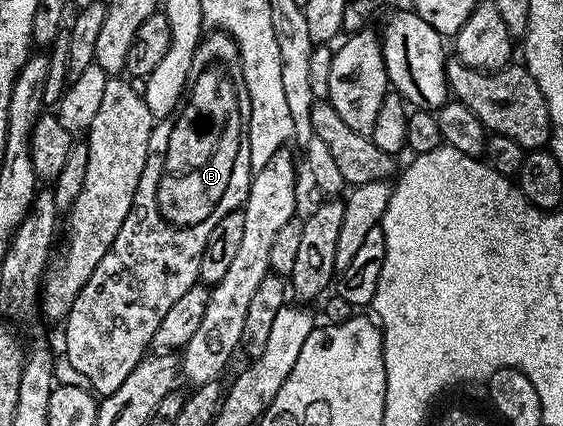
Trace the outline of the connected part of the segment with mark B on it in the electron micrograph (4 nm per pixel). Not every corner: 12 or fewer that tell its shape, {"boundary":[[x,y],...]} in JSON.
{"boundary":[[227,32],[154,125],[132,210],[66,315],[99,397],[153,345],[204,248],[245,205],[250,108]]}

